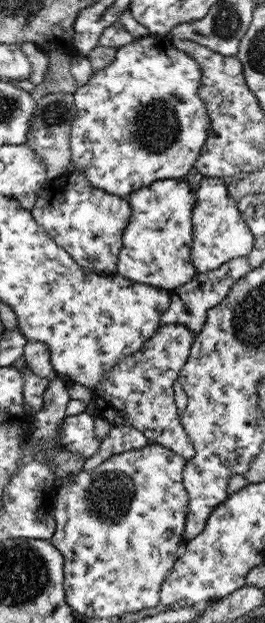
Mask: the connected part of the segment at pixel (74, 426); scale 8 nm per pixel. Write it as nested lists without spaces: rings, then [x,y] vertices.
[[[86,412],[64,418],[62,430],[58,435],[63,449],[80,453],[86,457],[86,460],[96,455],[101,443],[94,432],[94,416]]]

